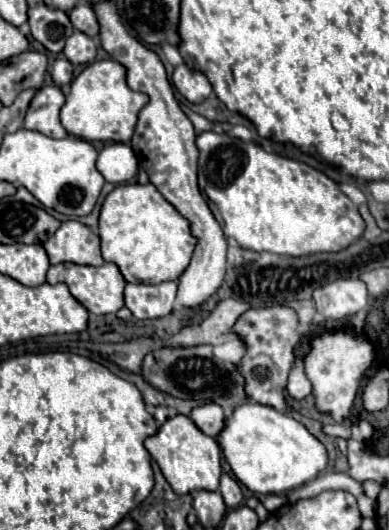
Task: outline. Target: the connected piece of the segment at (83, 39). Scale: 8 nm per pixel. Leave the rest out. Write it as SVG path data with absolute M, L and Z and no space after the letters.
M75 32L65 48L63 48L63 54L67 60L71 60L73 64L87 64L87 62L93 62L95 60L95 52L97 52L97 46L95 46L95 40L83 32Z

